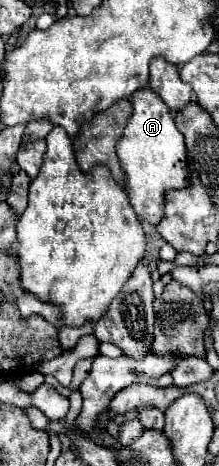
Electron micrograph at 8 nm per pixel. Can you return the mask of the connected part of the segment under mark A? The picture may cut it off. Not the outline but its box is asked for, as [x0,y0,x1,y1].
[116,87,190,225]

